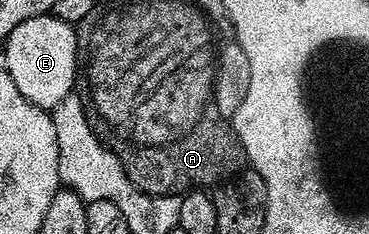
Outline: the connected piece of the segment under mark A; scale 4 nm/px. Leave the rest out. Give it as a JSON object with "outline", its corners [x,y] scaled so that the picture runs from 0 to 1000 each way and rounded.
{"outline":[[[238,376],[228,385],[225,427],[230,487],[263,590],[304,637],[360,795],[385,825],[442,842],[585,799],[656,735],[667,701],[664,641],[631,564],[629,530],[599,534],[599,500],[588,500],[566,397],[556,397],[556,432],[545,432],[545,466],[534,466],[534,500],[523,500],[512,551],[491,551],[491,568],[458,585],[458,603],[371,603],[371,585],[347,585],[306,534],[306,517],[295,517],[295,500],[285,500],[285,483],[274,483],[274,449],[263,449],[252,393]]]}

